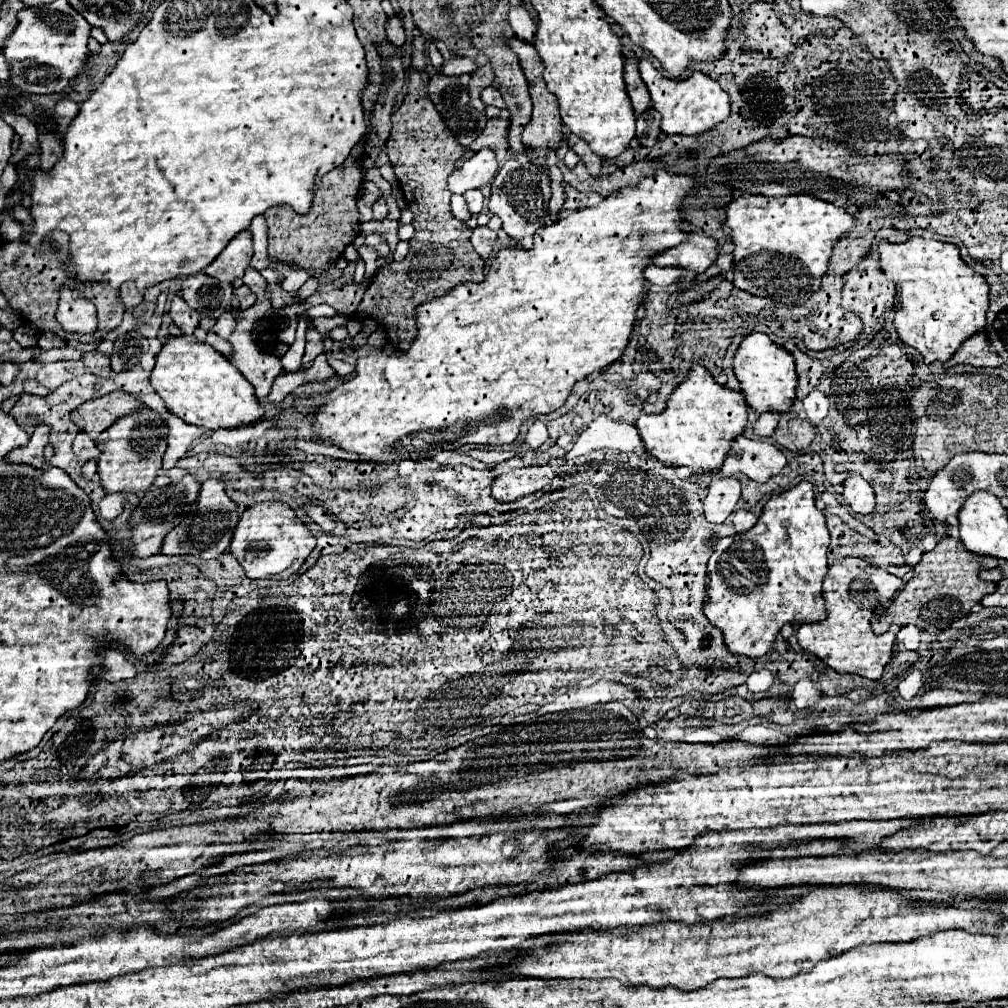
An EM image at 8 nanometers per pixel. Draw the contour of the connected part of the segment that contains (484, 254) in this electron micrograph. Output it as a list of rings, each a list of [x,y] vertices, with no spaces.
[[[477,227],[477,229],[473,229],[471,245],[481,255],[483,261],[489,261],[491,259],[491,251],[493,251],[495,239],[497,239],[497,233],[491,231],[489,227]]]

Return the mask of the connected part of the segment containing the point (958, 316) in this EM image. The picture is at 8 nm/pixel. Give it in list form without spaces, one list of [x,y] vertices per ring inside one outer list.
[[[913,237],[907,243],[899,245],[881,241],[879,255],[883,273],[897,285],[897,311],[893,321],[897,335],[905,345],[915,347],[927,365],[951,359],[963,341],[967,341],[971,335],[979,333],[985,327],[985,313],[989,309],[989,285],[959,257],[957,245],[923,237]]]

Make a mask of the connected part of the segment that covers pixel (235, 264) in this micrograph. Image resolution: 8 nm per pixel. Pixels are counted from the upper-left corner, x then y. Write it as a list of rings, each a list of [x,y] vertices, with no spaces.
[[[241,231],[237,237],[233,237],[233,241],[221,251],[221,255],[217,257],[217,261],[213,261],[203,273],[209,277],[215,277],[219,281],[227,281],[233,283],[235,279],[243,277],[245,267],[249,265],[249,259],[253,255],[253,247],[251,247],[251,233],[249,231]]]

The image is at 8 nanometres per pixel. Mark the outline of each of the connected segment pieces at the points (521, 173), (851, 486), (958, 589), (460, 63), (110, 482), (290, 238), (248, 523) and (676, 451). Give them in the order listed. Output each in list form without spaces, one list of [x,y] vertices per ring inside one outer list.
[[[509,159],[491,183],[489,211],[503,221],[503,231],[521,245],[521,249],[533,247],[533,235],[537,229],[545,227],[545,217],[549,215],[549,175],[547,167],[537,167],[533,163],[521,165],[517,159]]]
[[[851,475],[843,487],[845,487],[843,497],[847,499],[855,513],[869,515],[875,511],[875,491],[871,483],[867,483],[861,475]]]
[[[945,539],[939,541],[933,551],[923,553],[921,561],[913,567],[913,579],[907,581],[905,589],[897,593],[895,601],[887,611],[881,615],[875,615],[871,621],[871,627],[877,635],[889,631],[891,625],[917,625],[919,629],[949,629],[955,619],[961,619],[969,615],[971,607],[979,603],[985,595],[993,593],[995,585],[989,581],[983,581],[979,577],[981,569],[993,569],[997,567],[995,557],[977,557],[975,553],[969,553],[961,541]]]
[[[453,57],[443,65],[445,75],[471,75],[477,71],[477,63],[469,57]]]
[[[147,405],[141,407],[141,411],[125,415],[113,423],[113,427],[105,429],[95,444],[101,450],[97,461],[97,473],[101,477],[101,483],[107,493],[117,491],[145,491],[153,485],[157,471],[161,469],[161,459],[167,449],[167,423],[165,419],[149,409]]]
[[[337,167],[327,173],[315,193],[313,207],[307,215],[297,215],[289,207],[273,207],[265,213],[269,225],[269,259],[275,263],[297,265],[305,271],[325,275],[329,265],[335,263],[343,249],[359,235],[359,211],[357,211],[357,179],[347,177],[345,167]]]
[[[267,501],[243,511],[233,533],[229,551],[237,557],[249,579],[267,579],[271,575],[287,571],[293,565],[293,561],[303,565],[303,561],[309,557],[315,545],[317,539],[311,535],[307,525],[295,515],[295,511],[287,503]]]
[[[693,365],[687,379],[671,393],[667,409],[659,415],[641,415],[637,431],[655,459],[671,467],[689,467],[693,473],[709,473],[723,467],[733,439],[745,431],[747,415],[743,393],[721,387],[707,369]]]

